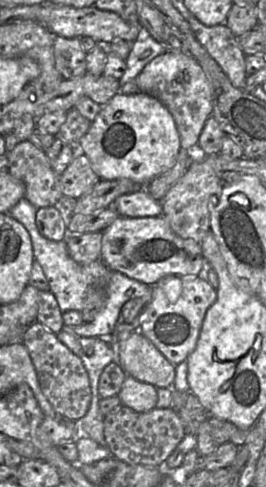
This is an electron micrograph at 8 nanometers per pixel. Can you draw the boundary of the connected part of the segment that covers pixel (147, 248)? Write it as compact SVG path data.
M163 215L116 218L102 231L100 260L110 270L149 286L167 275L196 277L206 263L201 243L178 236Z

